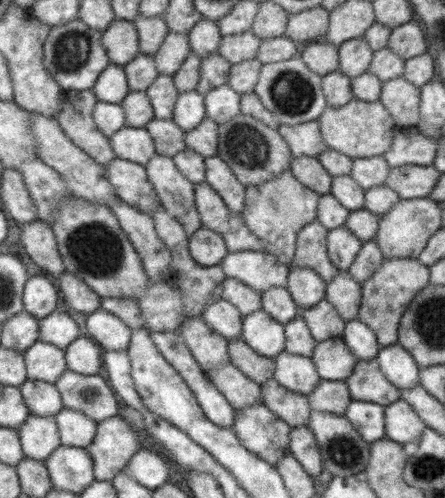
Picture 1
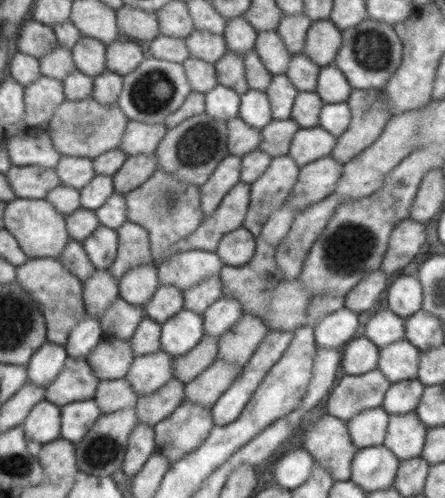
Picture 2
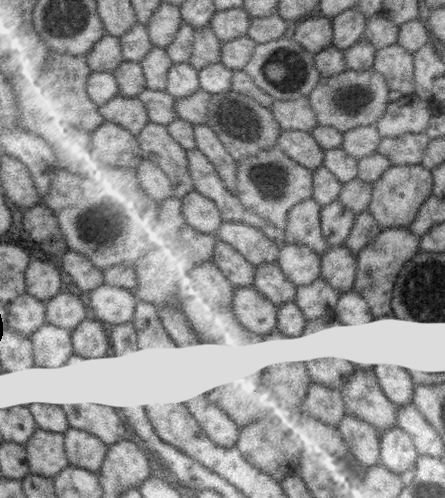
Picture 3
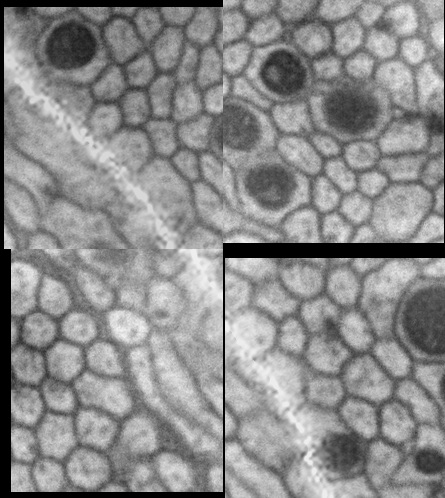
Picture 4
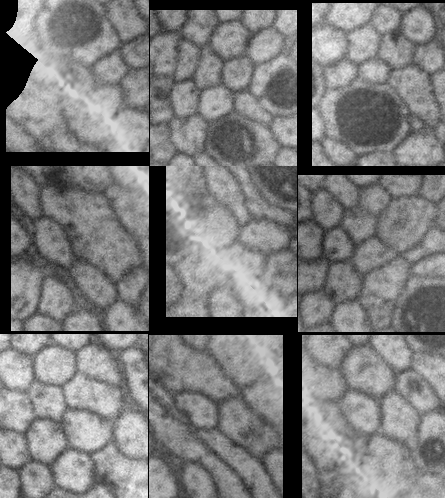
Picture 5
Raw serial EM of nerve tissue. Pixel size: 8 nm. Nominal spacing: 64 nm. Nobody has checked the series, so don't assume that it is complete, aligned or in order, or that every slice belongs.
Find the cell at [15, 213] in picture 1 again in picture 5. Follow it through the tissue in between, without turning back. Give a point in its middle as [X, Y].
[26, 191]

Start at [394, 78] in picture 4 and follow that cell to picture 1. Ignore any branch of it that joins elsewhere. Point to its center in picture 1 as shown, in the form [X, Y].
[402, 99]

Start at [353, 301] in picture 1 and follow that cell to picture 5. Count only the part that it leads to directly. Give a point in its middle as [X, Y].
[345, 283]

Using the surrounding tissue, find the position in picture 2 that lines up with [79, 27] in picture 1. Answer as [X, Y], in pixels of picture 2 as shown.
[365, 27]

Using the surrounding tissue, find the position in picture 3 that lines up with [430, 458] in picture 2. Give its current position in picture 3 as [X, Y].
[21, 475]

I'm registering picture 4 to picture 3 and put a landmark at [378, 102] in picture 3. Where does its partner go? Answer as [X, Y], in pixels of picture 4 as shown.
[378, 118]

